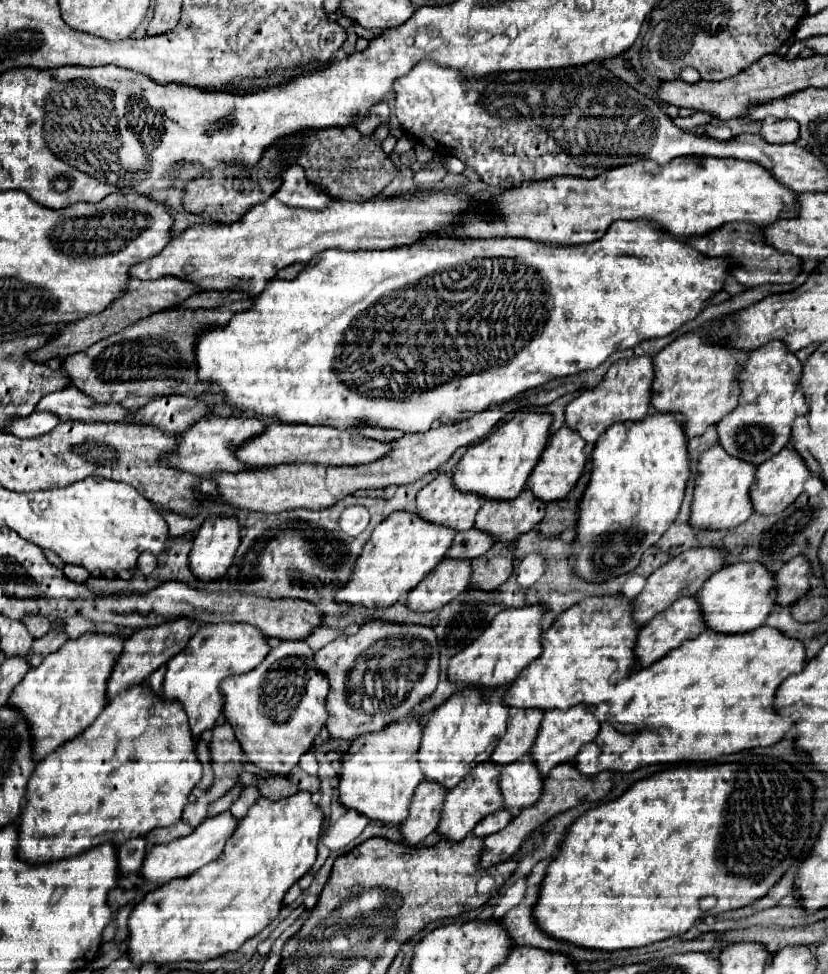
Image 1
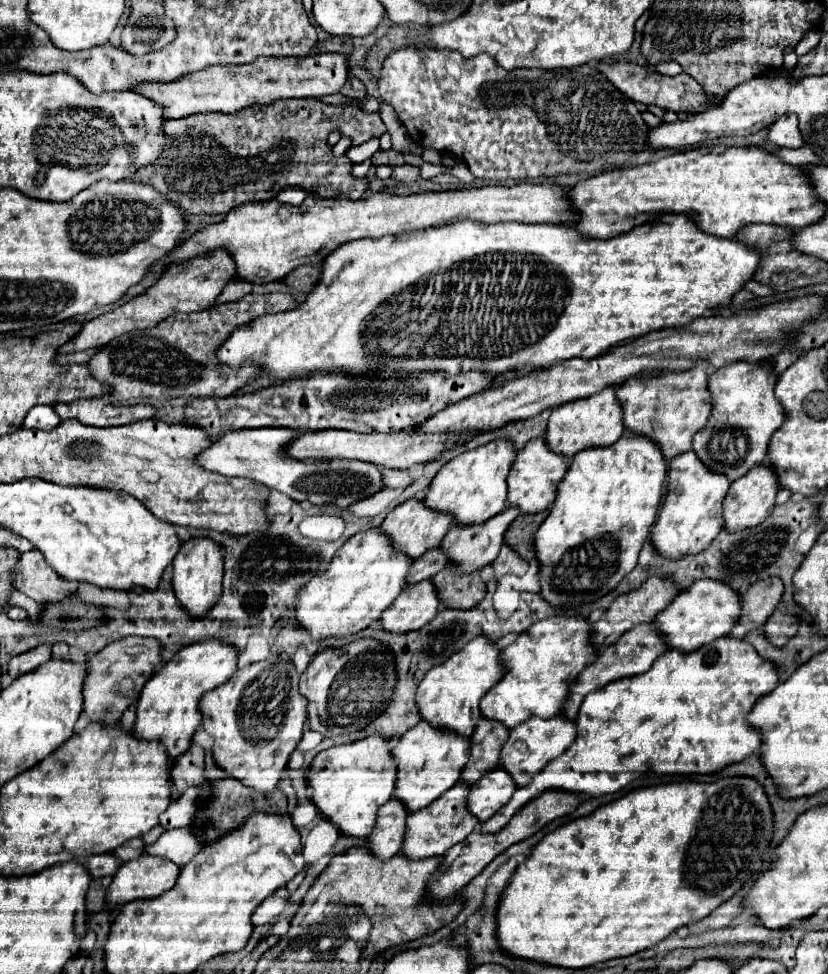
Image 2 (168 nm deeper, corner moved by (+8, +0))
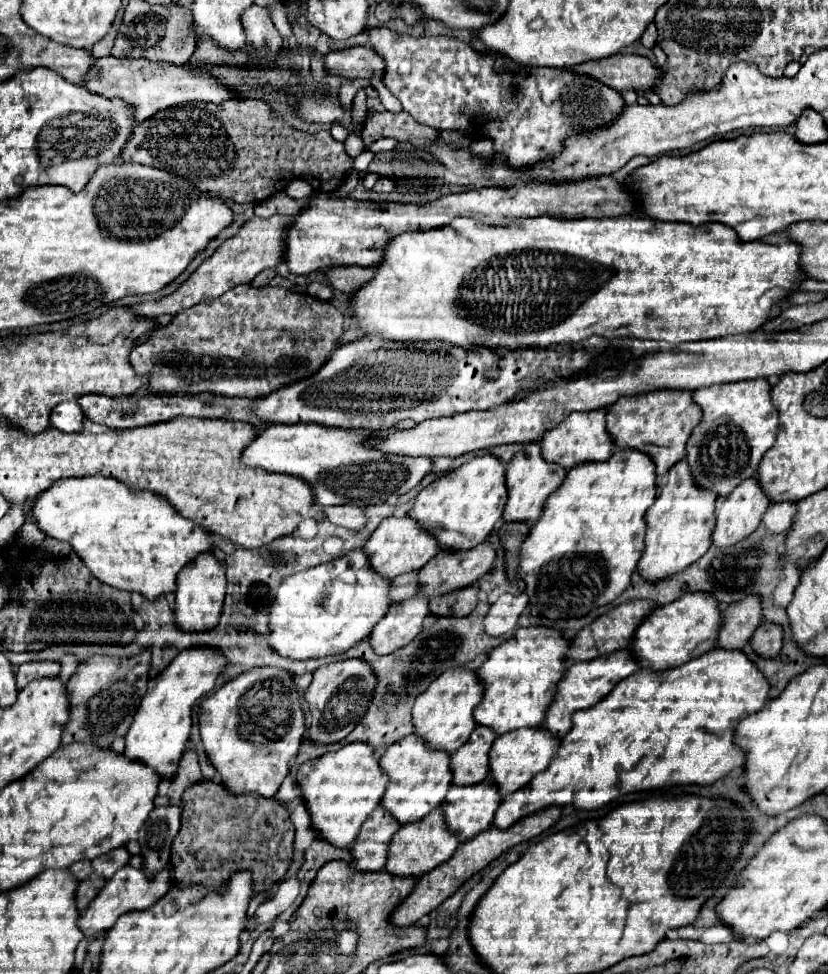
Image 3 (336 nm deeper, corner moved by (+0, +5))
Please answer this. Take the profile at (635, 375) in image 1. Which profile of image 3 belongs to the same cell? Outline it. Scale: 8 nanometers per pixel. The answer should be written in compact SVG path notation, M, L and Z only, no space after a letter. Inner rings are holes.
M590 410L590 412L572 412L560 426L548 430L542 438L542 454L546 460L556 462L570 470L576 464L590 460L608 460L616 450L616 444L606 428L606 410Z

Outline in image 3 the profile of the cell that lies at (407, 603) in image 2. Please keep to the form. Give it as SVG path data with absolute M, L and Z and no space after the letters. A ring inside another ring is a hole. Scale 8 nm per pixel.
M416 594L404 604L390 606L386 616L374 626L370 634L370 644L378 654L390 654L406 646L424 626L424 618L430 616L428 598Z

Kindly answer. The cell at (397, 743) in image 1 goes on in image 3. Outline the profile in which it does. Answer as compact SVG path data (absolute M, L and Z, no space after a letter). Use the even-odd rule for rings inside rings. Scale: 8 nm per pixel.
M366 742L344 744L340 750L326 752L320 758L302 764L296 780L302 788L312 826L320 832L320 838L340 848L352 846L356 834L360 834L360 826L380 804L380 798L388 788L388 776L380 770L380 762Z

